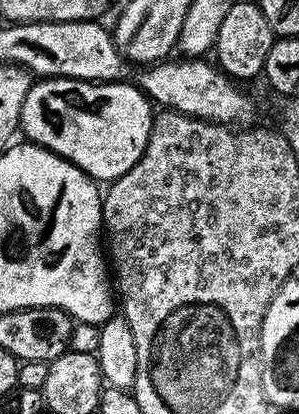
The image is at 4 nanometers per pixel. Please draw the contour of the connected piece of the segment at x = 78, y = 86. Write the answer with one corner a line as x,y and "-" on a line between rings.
45,79
33,82
22,105
20,127
31,142
68,159
94,181
111,181
122,177
142,157
148,144
154,118
154,107
139,87
128,81
87,83
81,79

